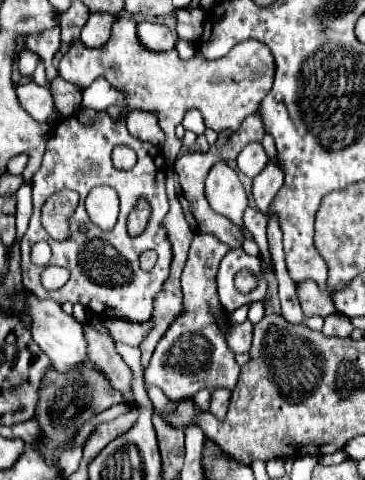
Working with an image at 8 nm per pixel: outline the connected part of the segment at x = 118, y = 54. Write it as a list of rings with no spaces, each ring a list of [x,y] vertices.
[[[119,16],[112,25],[110,39],[100,49],[90,49],[84,43],[74,43],[60,61],[60,77],[74,83],[80,89],[92,85],[94,79],[104,77],[114,89],[122,91],[128,99],[128,109],[140,109],[156,115],[160,129],[166,135],[166,163],[174,163],[178,157],[178,143],[174,127],[182,123],[188,109],[202,111],[208,129],[222,133],[222,129],[238,129],[240,123],[252,115],[264,95],[272,89],[274,81],[274,57],[270,49],[260,41],[242,41],[230,55],[206,61],[200,53],[194,53],[188,61],[182,61],[176,49],[166,53],[152,53],[138,41],[134,20]]]

